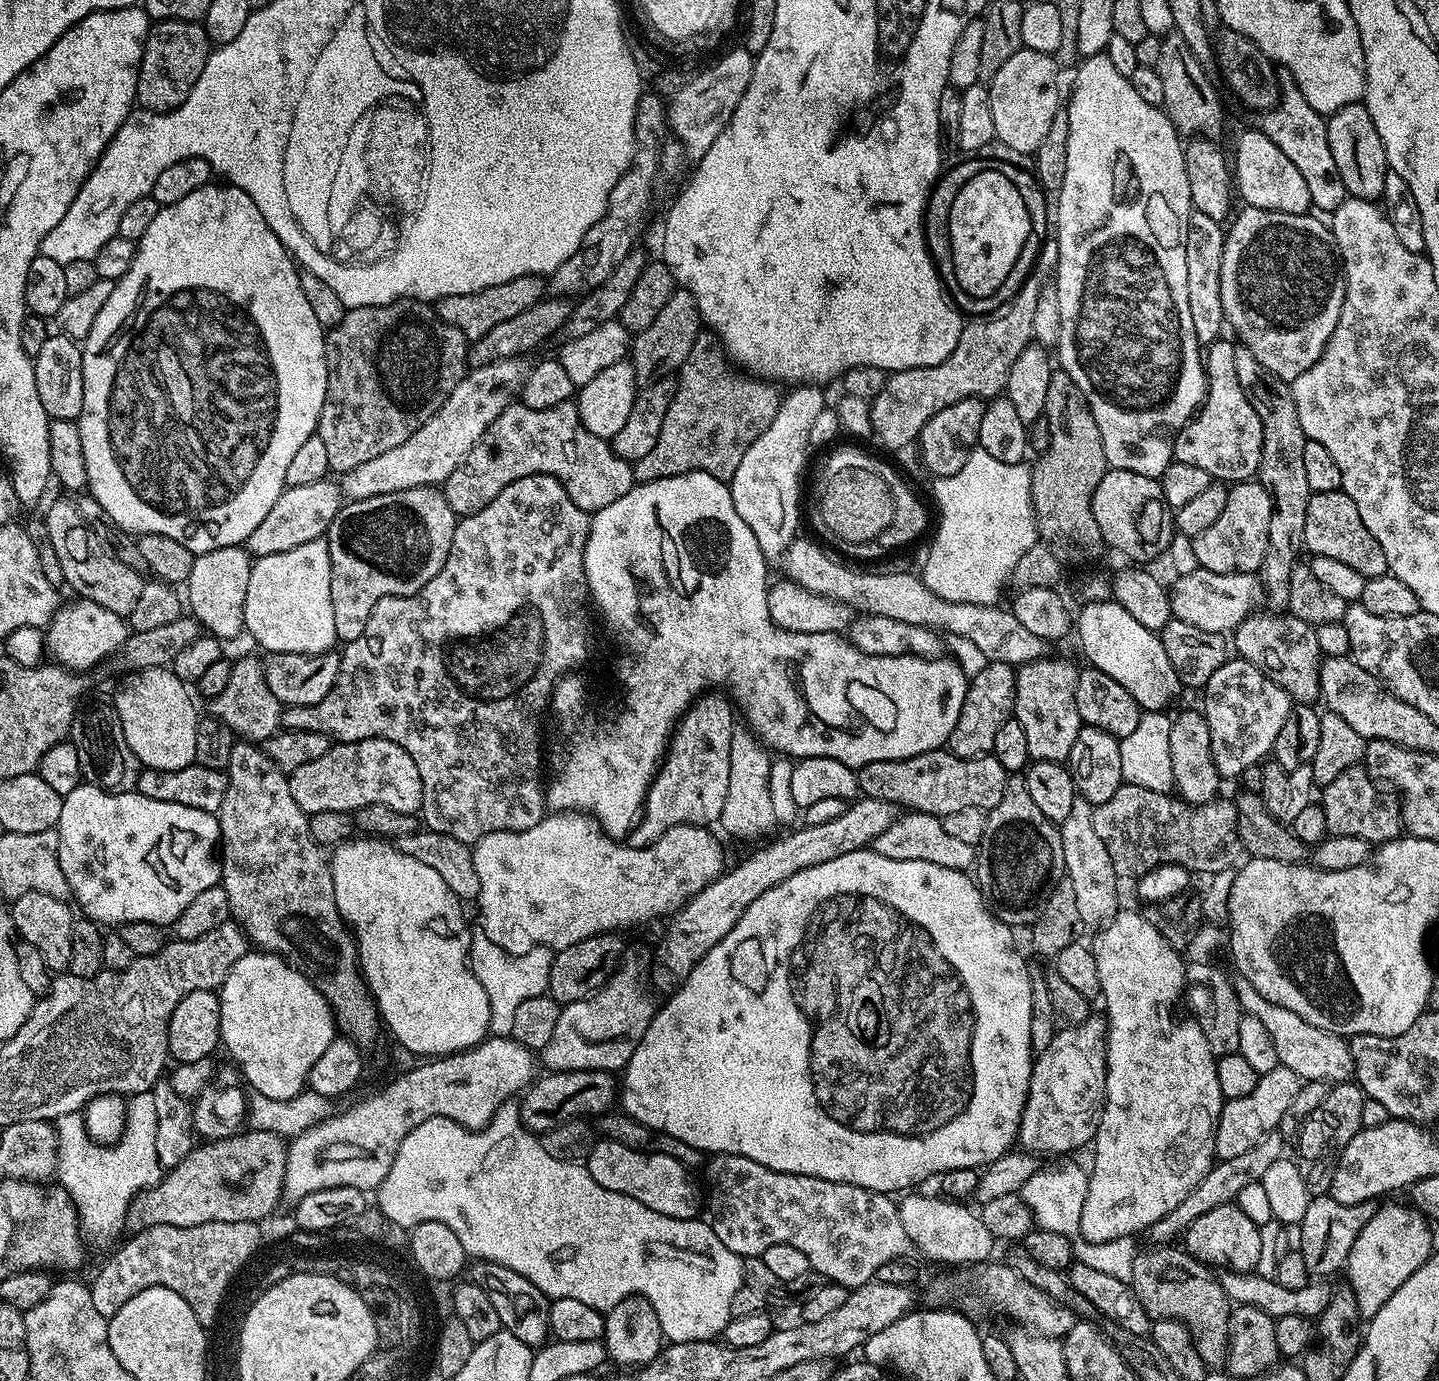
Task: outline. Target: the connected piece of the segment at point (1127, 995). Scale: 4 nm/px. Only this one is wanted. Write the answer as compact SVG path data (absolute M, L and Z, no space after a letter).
M1120 910L1105 924L1108 925L1093 940L1090 940L1090 947L1094 954L1094 966L1098 966L1100 996L1102 1001L1104 1000L1105 1010L1108 1011L1108 1016L1106 1015L1108 1039L1106 1040L1104 1109L1100 1112L1100 1121L1096 1131L1094 1141L1096 1153L1092 1156L1092 1168L1090 1167L1088 1178L1089 1190L1082 1208L1079 1233L1089 1244L1108 1243L1112 1239L1123 1236L1135 1237L1136 1232L1147 1233L1149 1226L1158 1222L1158 1218L1170 1214L1170 1210L1174 1210L1174 1206L1178 1206L1178 1202L1182 1202L1182 1198L1186 1198L1186 1194L1190 1194L1190 1190L1194 1190L1194 1186L1198 1186L1198 1182L1202 1182L1202 1178L1206 1178L1206 1174L1212 1169L1216 1160L1216 1117L1219 1116L1222 1107L1222 1097L1216 1077L1217 1057L1213 1055L1207 1044L1200 1025L1192 1018L1175 1020L1172 1017L1172 1007L1179 1000L1181 1003L1186 992L1186 964L1184 960L1180 961L1181 953L1175 952L1170 946L1170 942L1166 942L1166 938L1162 938L1162 934L1158 934L1158 930L1152 925L1151 919L1147 915L1139 916L1136 912Z

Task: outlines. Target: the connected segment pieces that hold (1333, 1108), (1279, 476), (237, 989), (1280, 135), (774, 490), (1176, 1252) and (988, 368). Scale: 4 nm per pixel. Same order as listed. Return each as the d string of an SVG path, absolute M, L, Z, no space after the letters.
M1355 1082L1331 1085L1326 1098L1322 1098L1318 1107L1300 1125L1298 1133L1300 1156L1295 1157L1295 1162L1298 1166L1298 1174L1302 1174L1302 1182L1306 1182L1309 1197L1327 1193L1342 1150L1350 1142L1350 1138L1354 1138L1354 1134L1360 1132L1364 1099L1366 1097L1363 1090Z
M1237 346L1234 350L1234 374L1238 374L1238 386L1242 386L1250 406L1254 406L1258 422L1262 422L1262 458L1258 482L1272 499L1270 542L1258 573L1260 587L1266 600L1268 596L1269 609L1284 610L1290 598L1290 574L1298 563L1296 547L1299 549L1304 543L1306 506L1312 497L1303 459L1308 437L1302 430L1302 422L1298 422L1298 410L1294 406L1289 381L1270 374L1270 370L1266 370L1266 366L1262 366L1262 362L1258 362L1258 358L1254 358L1254 354L1243 346Z
M250 950L245 956L238 958L234 966L230 966L230 974L226 974L218 995L220 1042L223 1051L232 1055L233 1062L248 1079L247 1087L254 1088L252 1090L255 1095L275 1100L289 1100L305 1091L314 1062L322 1058L326 1046L330 1046L330 1042L338 1035L336 1014L311 980L275 952Z
M1280 68L1276 76L1280 99L1271 109L1255 117L1255 127L1262 134L1266 134L1266 138L1270 138L1270 142L1274 142L1274 146L1278 146L1278 150L1282 150L1286 158L1290 158L1290 162L1294 162L1298 174L1302 174L1306 182L1306 190L1310 190L1312 208L1320 214L1336 212L1338 206L1342 206L1342 202L1349 199L1349 194L1346 186L1342 186L1342 174L1338 174L1334 154L1330 154L1325 117L1318 110L1314 110L1314 106L1310 106L1306 98L1302 98L1302 90L1298 90L1298 82L1294 82L1294 74L1290 74L1290 70Z
M802 384L793 387L781 399L778 413L774 416L774 421L766 430L762 430L760 437L754 442L754 446L750 446L750 450L746 450L746 455L742 458L738 470L734 470L730 487L732 489L732 497L734 498L734 510L738 510L738 518L742 518L742 522L746 522L746 526L750 526L754 538L758 538L758 546L762 550L765 561L779 561L783 557L784 552L791 545L793 540L797 539L800 528L800 475L804 472L804 463L808 460L808 452L810 445L811 425L815 421L817 415L826 406L824 400L824 390L817 385Z
M1148 1246L1145 1252L1136 1253L1130 1283L1153 1321L1177 1320L1188 1328L1192 1344L1205 1362L1225 1359L1230 1301L1209 1265L1200 1263L1180 1246Z
M1044 242L1040 245L1040 255L1029 271L1022 287L1013 296L1012 300L998 306L993 312L987 313L986 318L972 318L965 323L962 334L958 338L958 346L942 362L937 364L922 364L920 368L907 368L901 372L892 372L885 379L882 390L870 401L872 409L872 431L875 439L880 439L888 448L904 448L908 443L915 441L920 435L922 426L930 422L930 418L938 410L946 410L946 406L954 406L962 398L996 398L1007 389L1010 370L1014 362L1018 362L1018 354L1033 343L1034 309L1038 307L1038 294L1053 279L1058 250L1055 243Z

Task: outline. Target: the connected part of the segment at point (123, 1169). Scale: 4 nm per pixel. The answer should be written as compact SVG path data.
M139 1092L127 1101L128 1121L124 1132L111 1146L95 1144L84 1129L84 1118L80 1112L59 1116L54 1122L56 1129L56 1176L59 1187L66 1189L76 1203L76 1214L85 1237L92 1236L96 1244L108 1244L120 1231L125 1231L128 1209L141 1192L153 1188L160 1181L162 1167L155 1154L155 1110L151 1092Z

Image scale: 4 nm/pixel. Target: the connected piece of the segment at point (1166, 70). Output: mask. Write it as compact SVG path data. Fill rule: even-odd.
M1169 34L1163 37L1156 73L1162 78L1163 109L1170 122L1185 137L1216 138L1224 128L1224 108L1220 105L1220 96L1212 85L1213 77L1194 58L1190 46L1181 36Z

